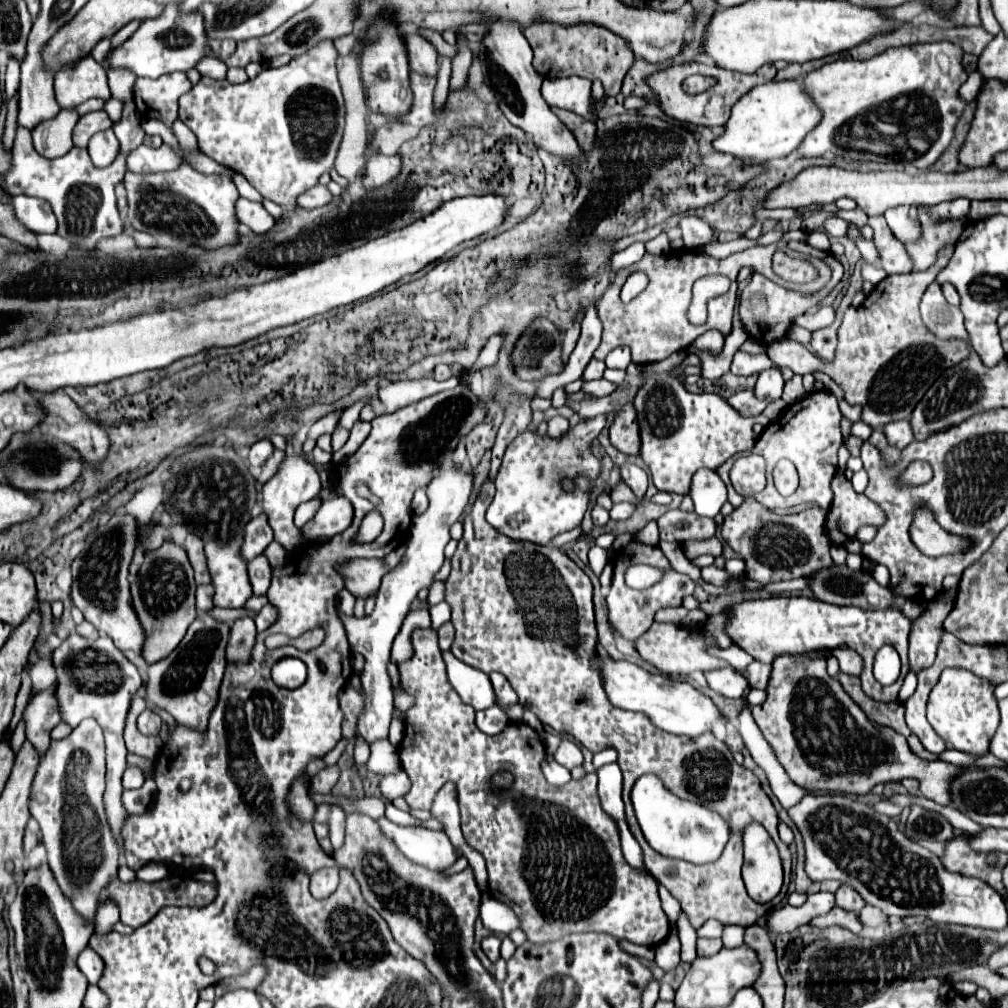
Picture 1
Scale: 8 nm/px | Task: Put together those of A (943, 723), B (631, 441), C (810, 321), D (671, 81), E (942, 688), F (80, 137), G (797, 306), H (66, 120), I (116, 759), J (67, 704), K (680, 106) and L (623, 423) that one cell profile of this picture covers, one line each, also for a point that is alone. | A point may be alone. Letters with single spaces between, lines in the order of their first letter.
A E
B L
C
D K
F
G
H
I J

